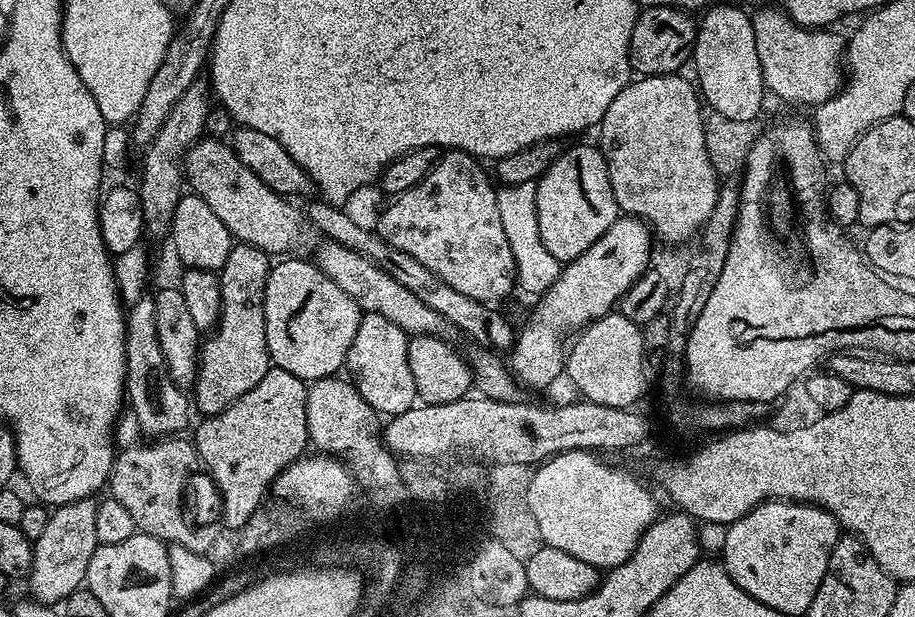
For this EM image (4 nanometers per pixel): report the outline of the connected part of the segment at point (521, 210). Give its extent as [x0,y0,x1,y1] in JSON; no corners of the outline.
[496,184,561,294]

